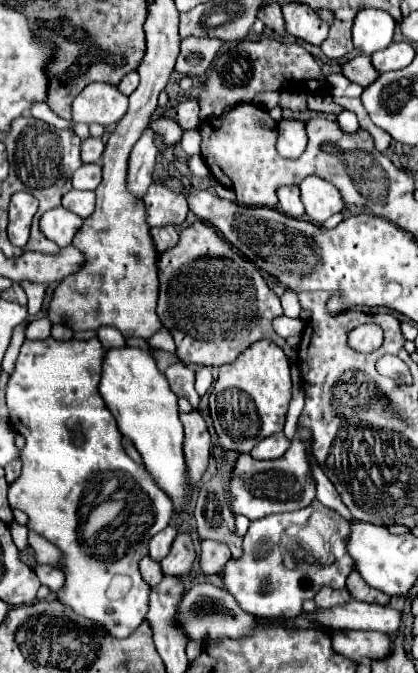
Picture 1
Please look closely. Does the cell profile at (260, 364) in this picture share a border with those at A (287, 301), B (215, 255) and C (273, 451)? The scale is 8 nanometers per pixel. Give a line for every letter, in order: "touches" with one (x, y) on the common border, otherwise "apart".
A: apart
B: touches (255, 342)
C: touches (264, 439)

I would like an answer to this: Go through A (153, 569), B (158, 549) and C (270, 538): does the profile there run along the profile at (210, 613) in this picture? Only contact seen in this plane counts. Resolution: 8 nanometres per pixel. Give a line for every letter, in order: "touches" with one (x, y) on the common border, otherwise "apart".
A: apart
B: apart
C: touches (238, 604)

